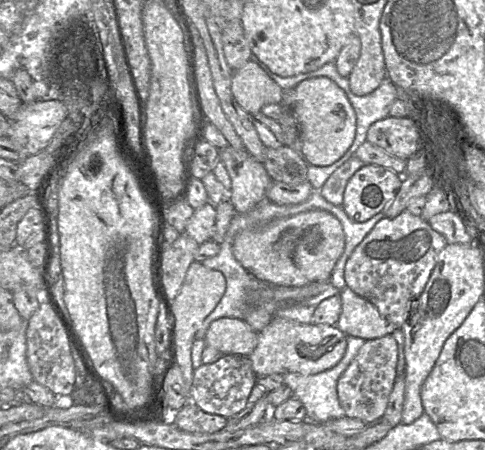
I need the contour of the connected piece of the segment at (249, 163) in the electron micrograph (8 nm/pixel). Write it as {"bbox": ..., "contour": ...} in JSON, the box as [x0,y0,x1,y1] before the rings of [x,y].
{"bbox":[219,145,272,213],"contour":[[[231,145],[219,149],[219,159],[230,176],[231,189],[228,199],[237,213],[246,213],[266,199],[272,179],[262,162],[246,149],[238,150]]]}

